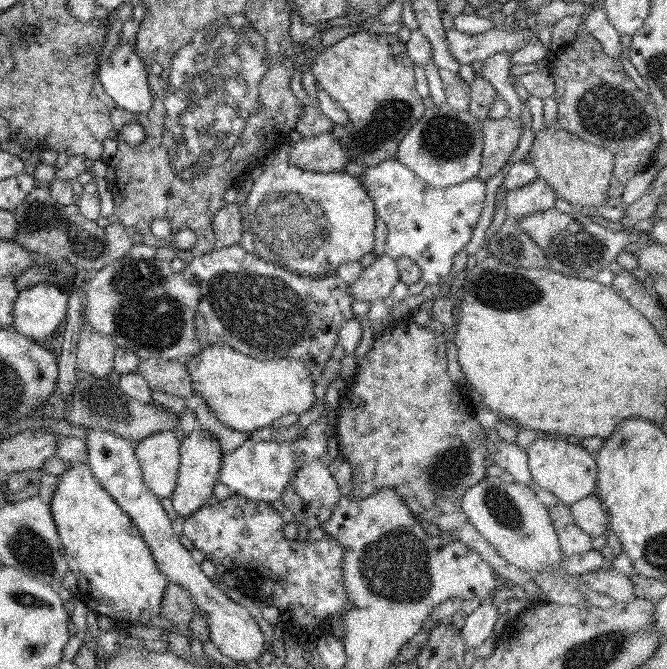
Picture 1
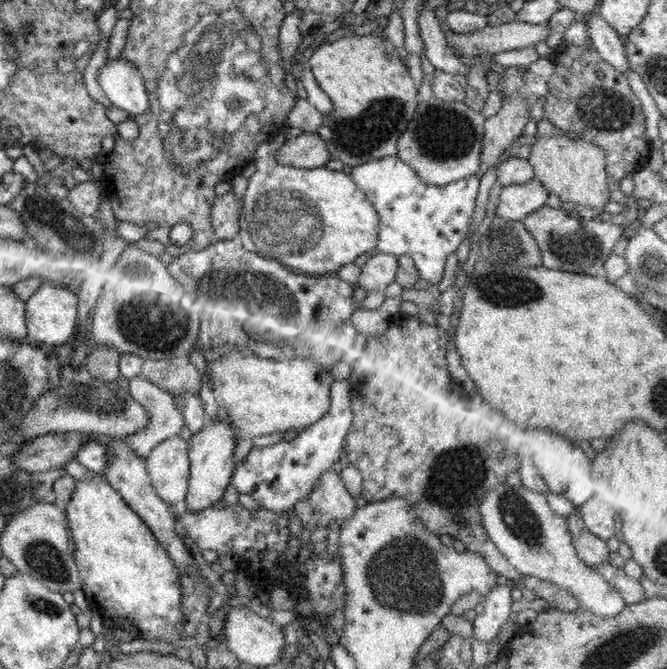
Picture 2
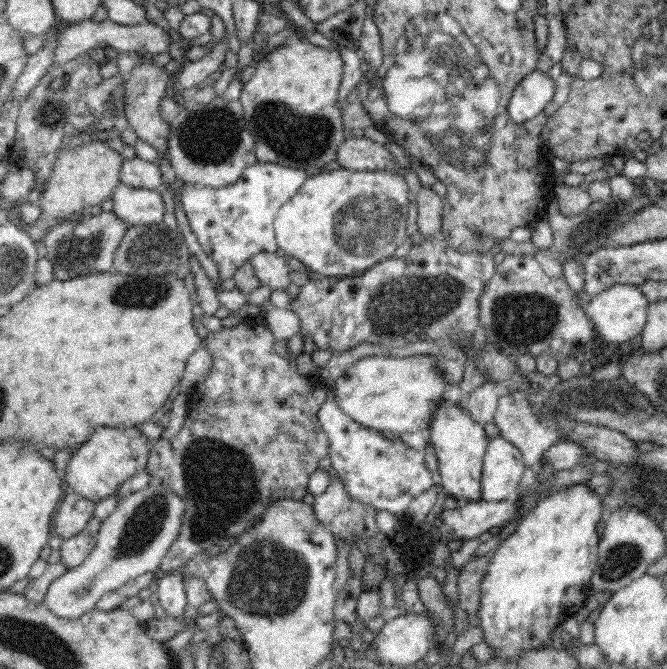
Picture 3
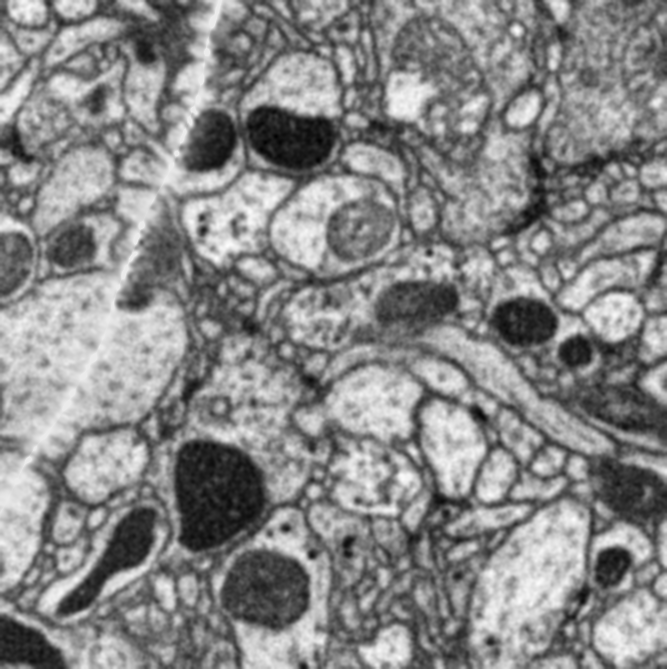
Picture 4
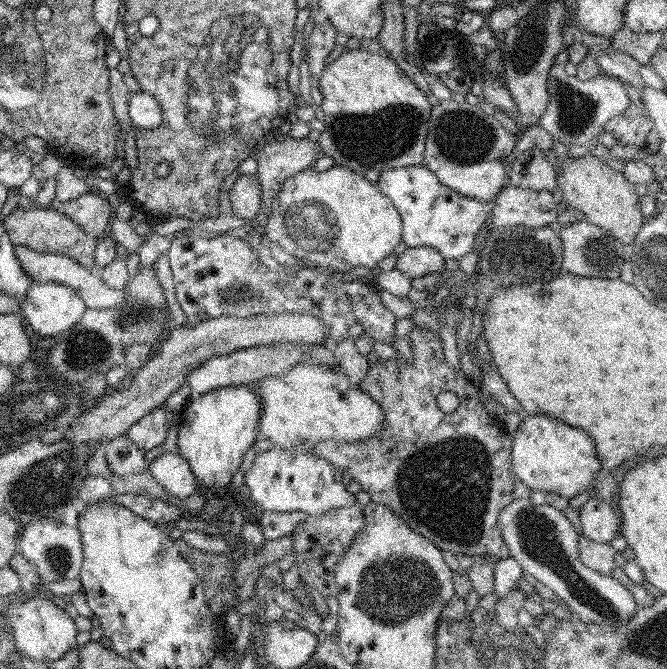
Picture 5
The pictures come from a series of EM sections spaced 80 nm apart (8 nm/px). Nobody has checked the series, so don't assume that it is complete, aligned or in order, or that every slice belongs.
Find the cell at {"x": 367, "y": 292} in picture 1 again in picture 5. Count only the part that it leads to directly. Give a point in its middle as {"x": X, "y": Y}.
{"x": 415, "y": 262}

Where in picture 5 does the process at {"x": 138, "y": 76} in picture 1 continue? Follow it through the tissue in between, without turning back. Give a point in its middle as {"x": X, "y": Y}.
{"x": 146, "y": 112}

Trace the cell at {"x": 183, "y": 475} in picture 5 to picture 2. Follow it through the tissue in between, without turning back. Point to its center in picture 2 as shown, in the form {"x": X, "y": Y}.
{"x": 168, "y": 468}

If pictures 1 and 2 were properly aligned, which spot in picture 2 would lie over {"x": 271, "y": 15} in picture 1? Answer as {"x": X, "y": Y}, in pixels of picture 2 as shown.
{"x": 264, "y": 12}

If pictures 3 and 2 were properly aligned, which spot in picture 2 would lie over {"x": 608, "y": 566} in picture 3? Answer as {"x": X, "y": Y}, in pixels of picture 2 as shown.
{"x": 65, "y": 569}

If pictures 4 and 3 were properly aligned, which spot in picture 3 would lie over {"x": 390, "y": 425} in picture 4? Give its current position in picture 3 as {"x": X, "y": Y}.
{"x": 392, "y": 420}

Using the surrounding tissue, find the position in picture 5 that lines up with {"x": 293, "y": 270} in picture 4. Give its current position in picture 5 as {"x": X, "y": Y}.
{"x": 371, "y": 265}

